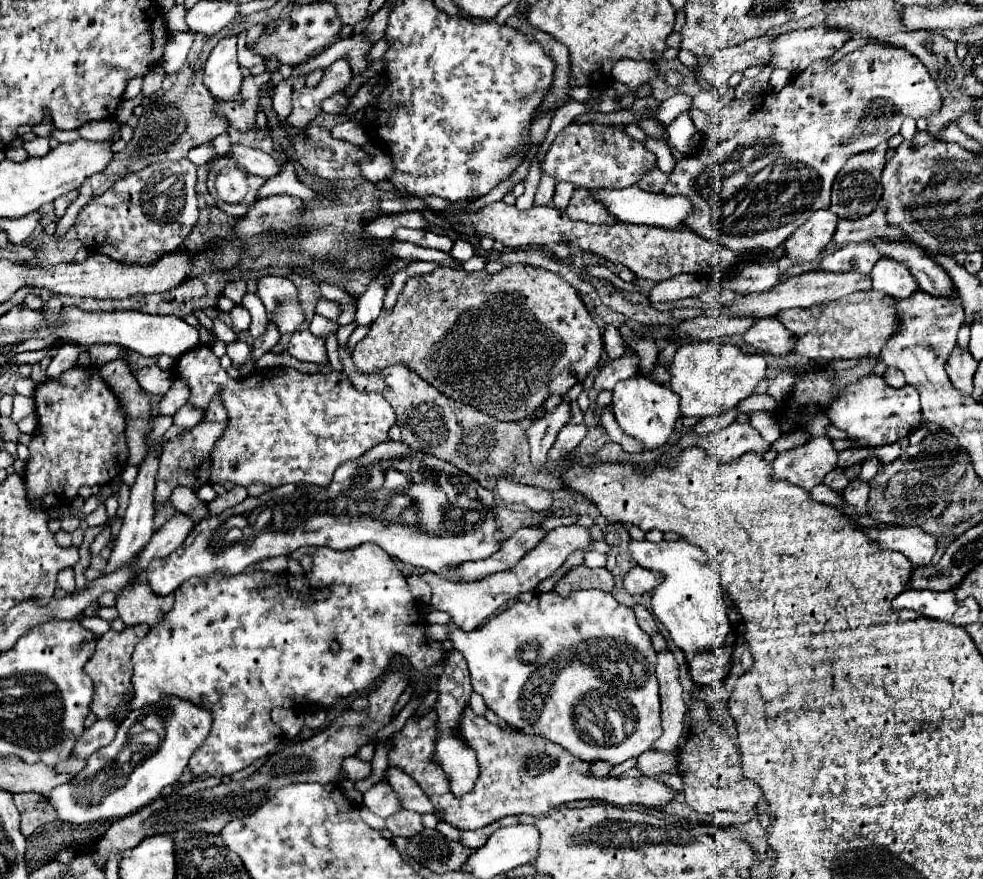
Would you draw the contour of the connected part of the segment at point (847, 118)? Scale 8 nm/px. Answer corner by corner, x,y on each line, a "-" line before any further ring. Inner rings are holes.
867,43
833,65
825,59
809,65
779,93
763,93
745,103
733,101
727,105
717,113
719,125
709,129
719,137
715,149
703,155
707,159
699,155
699,159
679,161
663,193
691,199
693,213
683,225
705,239
717,241
733,251
777,249
807,223
813,211
829,209
831,185
847,157
859,151
871,151
879,143
889,141
899,133
905,117
927,119
937,115
941,105
943,97
933,77
915,55
895,45

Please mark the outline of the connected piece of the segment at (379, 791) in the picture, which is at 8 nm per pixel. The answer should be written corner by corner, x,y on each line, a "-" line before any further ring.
379,781
379,783
371,785
371,789
363,795
363,803
371,813
375,813
383,819
387,819
403,809
397,793
391,789
391,785
387,781

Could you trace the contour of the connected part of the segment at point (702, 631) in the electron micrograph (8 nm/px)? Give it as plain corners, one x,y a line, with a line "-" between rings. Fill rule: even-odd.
683,539
661,543
631,541
629,551
637,565
665,575
665,581
653,591
651,607
653,615
667,627
673,643
685,655
715,651
727,645
731,625
721,589
719,563
715,559
709,559
703,549

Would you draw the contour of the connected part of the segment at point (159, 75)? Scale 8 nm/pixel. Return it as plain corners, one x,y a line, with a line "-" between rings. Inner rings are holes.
159,65
153,67
153,69
145,75
145,79
143,79
143,85
141,85
143,97
149,97
149,95
153,95
155,91
159,91
163,79
165,79
165,71
163,71

